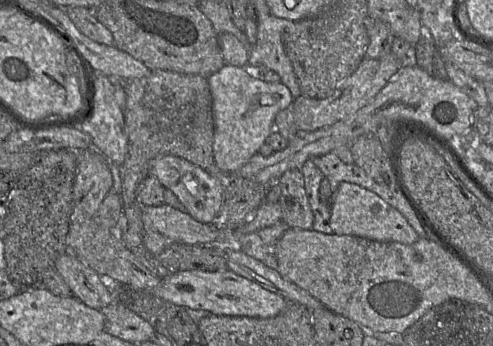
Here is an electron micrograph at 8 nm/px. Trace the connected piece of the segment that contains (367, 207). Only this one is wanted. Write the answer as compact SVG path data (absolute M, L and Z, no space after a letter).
M350 182L340 183L332 193L330 226L335 235L360 237L377 242L413 244L419 237L405 217L376 193Z

